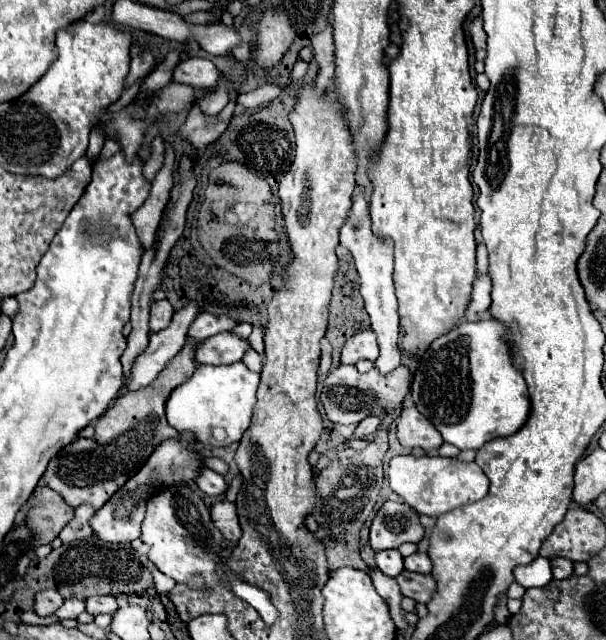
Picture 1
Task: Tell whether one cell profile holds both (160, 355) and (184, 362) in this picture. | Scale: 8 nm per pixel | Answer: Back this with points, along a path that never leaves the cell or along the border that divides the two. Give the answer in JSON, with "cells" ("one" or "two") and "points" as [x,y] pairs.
{"cells":"two","points":[[125,391],[136,391],[155,381],[159,373],[181,352],[188,336]]}

